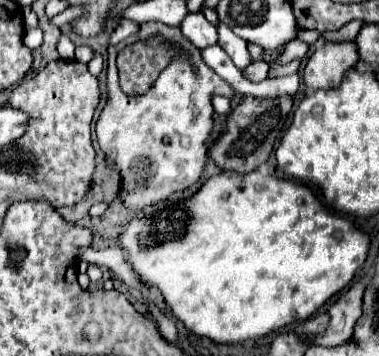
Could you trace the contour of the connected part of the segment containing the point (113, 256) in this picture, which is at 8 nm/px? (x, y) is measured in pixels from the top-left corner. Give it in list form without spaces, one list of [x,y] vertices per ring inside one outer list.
[[[83,247],[79,249],[77,257],[80,261],[107,267],[116,277],[139,290],[146,299],[148,298],[150,289],[138,280],[137,275],[133,273],[132,268],[124,260],[123,252],[119,247],[109,247],[104,250]]]

